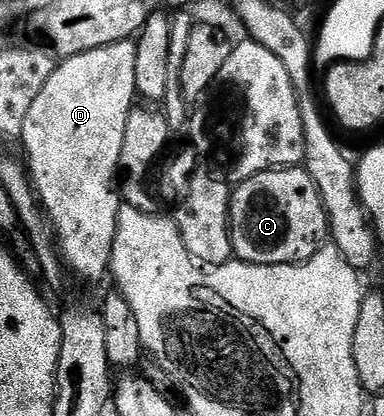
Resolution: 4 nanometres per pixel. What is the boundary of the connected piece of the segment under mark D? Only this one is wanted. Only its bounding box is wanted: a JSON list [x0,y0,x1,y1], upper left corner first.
[22,39,138,280]

